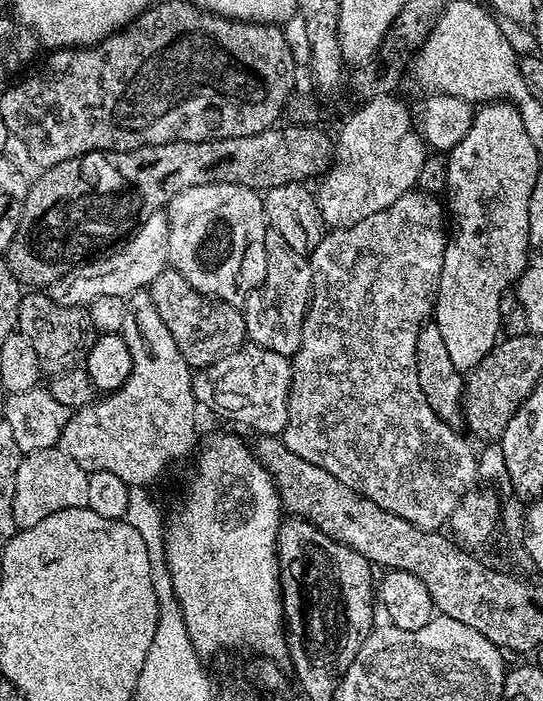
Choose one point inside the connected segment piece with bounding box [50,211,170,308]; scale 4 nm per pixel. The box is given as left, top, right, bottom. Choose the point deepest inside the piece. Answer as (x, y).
(132, 269)

